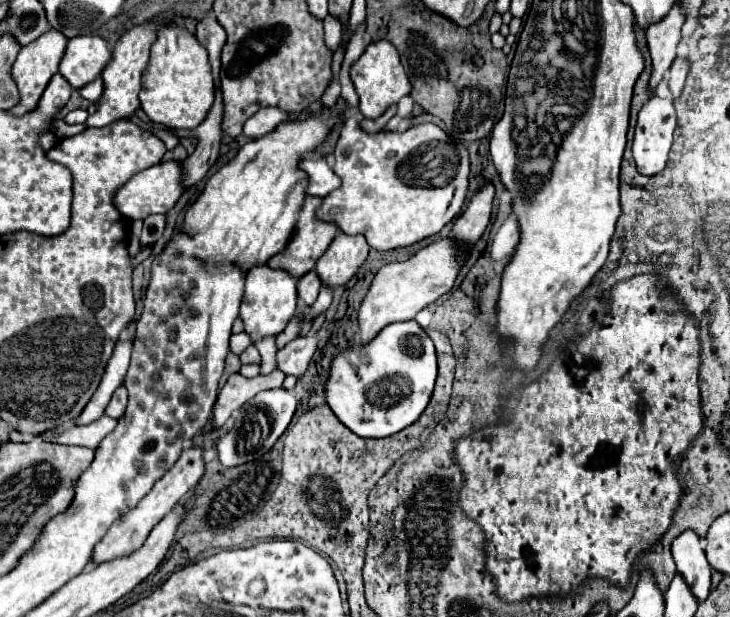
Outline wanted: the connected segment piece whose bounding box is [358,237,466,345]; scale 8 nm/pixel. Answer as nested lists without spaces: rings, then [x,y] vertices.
[[[446,237],[420,249],[406,261],[388,263],[380,267],[358,311],[358,343],[370,343],[390,323],[414,319],[418,311],[434,303],[440,295],[448,293],[464,261],[466,253],[450,237]]]

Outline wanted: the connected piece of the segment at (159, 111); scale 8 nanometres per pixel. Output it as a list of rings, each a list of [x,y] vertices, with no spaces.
[[[178,25],[160,29],[158,39],[152,45],[150,63],[144,73],[144,87],[140,91],[140,105],[142,105],[144,113],[150,117],[150,121],[160,123],[168,129],[196,129],[208,115],[212,101],[214,101],[214,83],[212,83],[210,61],[208,61],[206,49],[196,41],[196,37],[192,33],[188,33],[186,29],[182,29]]]

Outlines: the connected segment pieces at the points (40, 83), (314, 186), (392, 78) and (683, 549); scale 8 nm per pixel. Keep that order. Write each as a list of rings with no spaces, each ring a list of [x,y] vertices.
[[[50,29],[36,41],[24,45],[12,65],[12,79],[20,91],[20,103],[24,111],[32,111],[46,89],[50,77],[58,71],[60,57],[64,57],[64,49],[68,39],[64,33],[56,33]]]
[[[304,159],[300,163],[300,169],[304,169],[310,177],[308,195],[326,197],[330,191],[340,187],[340,177],[326,165],[324,159]]]
[[[384,39],[372,41],[366,47],[362,57],[352,65],[350,77],[354,81],[354,89],[360,97],[360,111],[366,119],[380,117],[390,105],[396,105],[400,101],[400,97],[410,95],[410,91],[412,91],[412,83],[408,81],[408,77],[404,73],[404,67],[400,63],[396,47]]]
[[[686,529],[672,541],[672,557],[678,573],[690,585],[694,597],[704,601],[710,593],[710,563],[702,549],[702,539],[692,529]]]

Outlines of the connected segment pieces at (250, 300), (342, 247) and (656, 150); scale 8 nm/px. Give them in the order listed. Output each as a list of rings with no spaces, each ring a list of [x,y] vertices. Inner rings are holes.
[[[266,263],[252,267],[246,277],[246,291],[242,297],[240,317],[244,321],[244,331],[250,333],[252,341],[258,341],[266,335],[278,335],[290,317],[296,313],[296,277],[292,273],[284,273],[284,269],[270,269]]]
[[[338,231],[326,253],[318,259],[314,271],[330,287],[344,285],[366,261],[368,251],[370,245],[364,241],[364,237]]]
[[[650,97],[638,113],[634,135],[634,161],[642,175],[656,175],[666,167],[672,133],[676,127],[674,103],[662,97]]]

